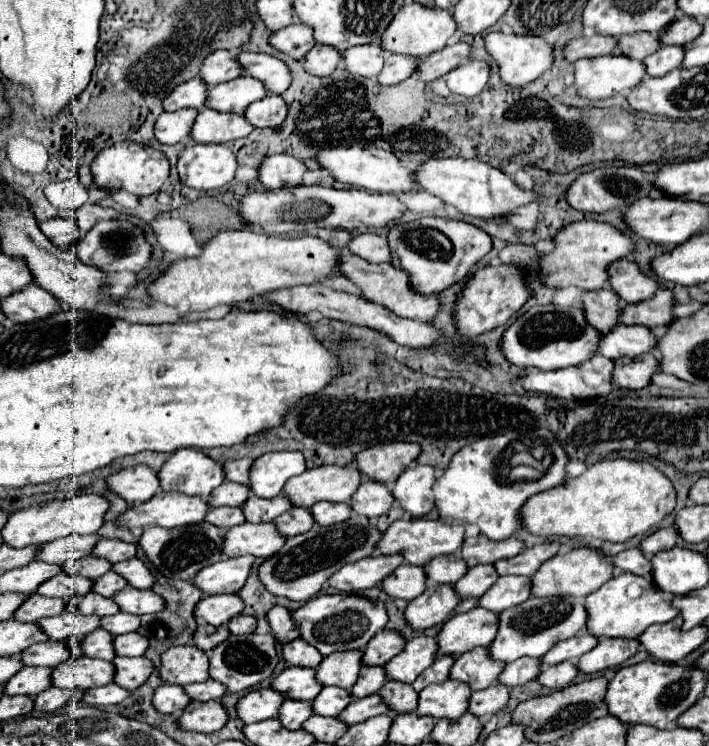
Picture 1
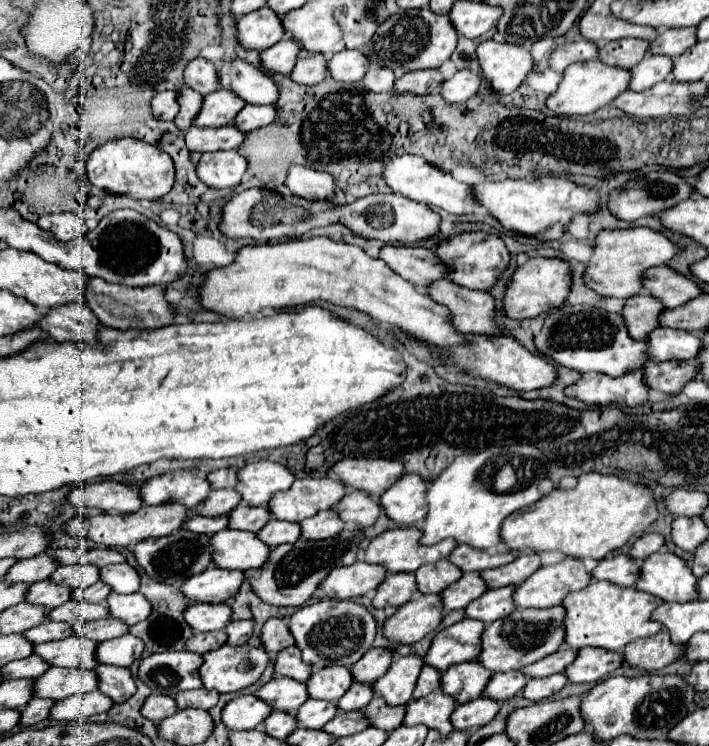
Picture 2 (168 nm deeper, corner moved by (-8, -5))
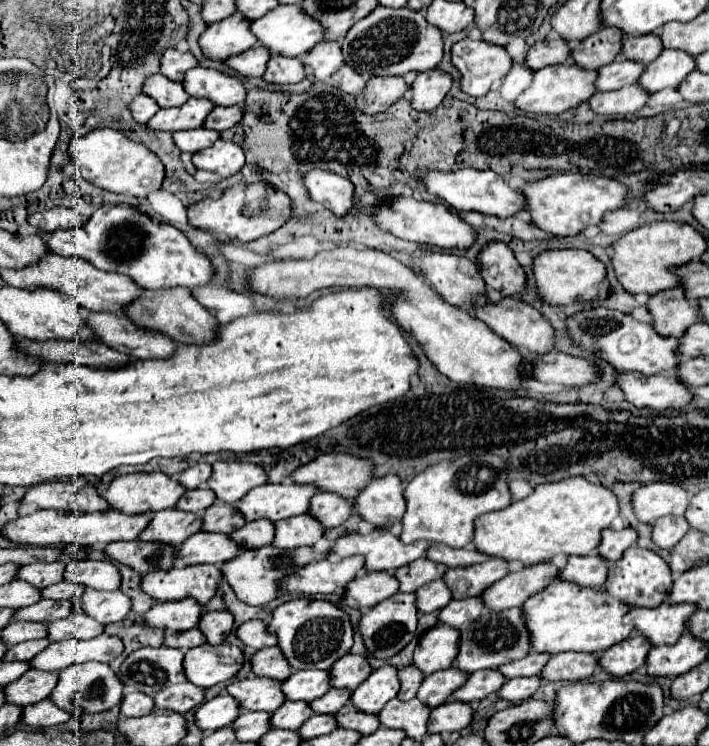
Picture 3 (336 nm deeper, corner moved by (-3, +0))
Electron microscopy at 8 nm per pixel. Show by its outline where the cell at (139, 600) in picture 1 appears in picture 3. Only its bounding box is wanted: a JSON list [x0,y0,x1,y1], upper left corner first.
[75,589,131,623]

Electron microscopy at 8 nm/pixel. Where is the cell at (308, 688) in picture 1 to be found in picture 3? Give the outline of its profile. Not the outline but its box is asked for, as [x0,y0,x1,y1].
[227,675,285,711]

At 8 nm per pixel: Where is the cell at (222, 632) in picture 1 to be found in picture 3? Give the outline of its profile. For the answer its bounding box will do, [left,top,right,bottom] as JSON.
[165,627,207,651]

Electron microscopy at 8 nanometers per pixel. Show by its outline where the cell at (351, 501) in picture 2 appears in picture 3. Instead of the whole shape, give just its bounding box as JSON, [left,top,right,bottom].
[309,491,353,527]

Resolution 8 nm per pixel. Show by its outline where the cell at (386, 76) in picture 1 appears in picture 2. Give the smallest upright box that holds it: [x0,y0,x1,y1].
[362,64,394,92]

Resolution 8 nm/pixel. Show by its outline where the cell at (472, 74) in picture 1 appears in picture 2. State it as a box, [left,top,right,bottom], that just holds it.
[440,70,480,104]

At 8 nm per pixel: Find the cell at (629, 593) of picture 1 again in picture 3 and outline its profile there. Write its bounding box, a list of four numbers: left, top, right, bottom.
[525,581,633,655]

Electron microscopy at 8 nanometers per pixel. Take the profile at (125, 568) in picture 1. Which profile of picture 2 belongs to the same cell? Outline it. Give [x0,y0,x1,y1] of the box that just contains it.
[100,564,140,594]

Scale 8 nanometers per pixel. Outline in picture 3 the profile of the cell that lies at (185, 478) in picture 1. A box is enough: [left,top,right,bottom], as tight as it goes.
[105,473,187,513]

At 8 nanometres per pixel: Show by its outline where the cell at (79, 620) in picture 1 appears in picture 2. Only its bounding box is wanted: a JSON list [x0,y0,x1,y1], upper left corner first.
[22,620,72,644]

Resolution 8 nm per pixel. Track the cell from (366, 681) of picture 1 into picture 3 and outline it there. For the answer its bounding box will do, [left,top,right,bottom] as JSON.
[311,687,351,715]

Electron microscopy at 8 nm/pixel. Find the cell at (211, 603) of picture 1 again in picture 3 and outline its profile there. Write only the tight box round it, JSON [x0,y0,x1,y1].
[145,599,203,631]

